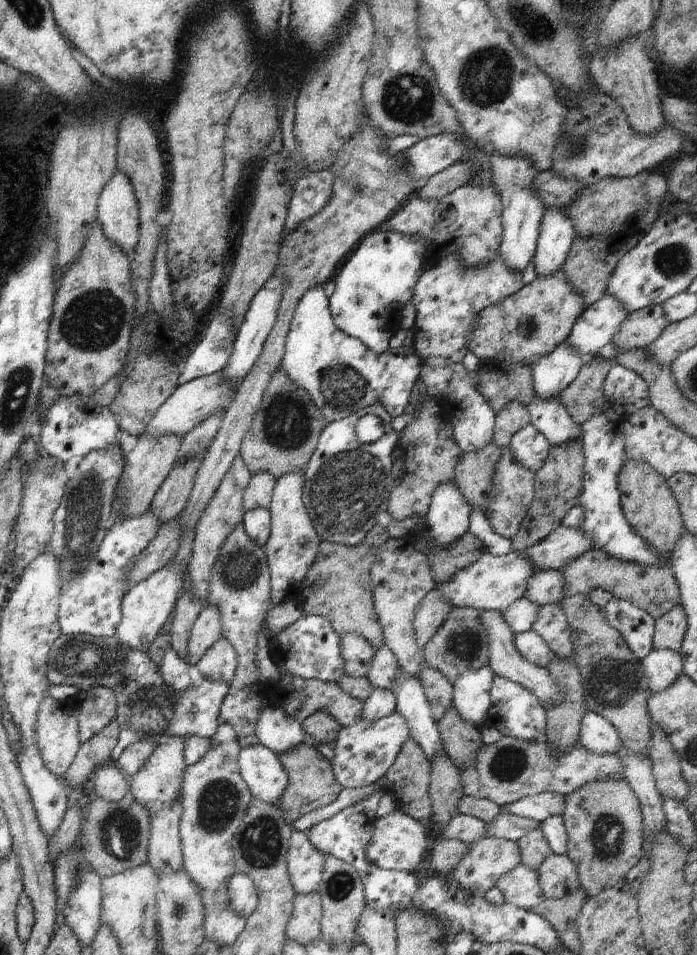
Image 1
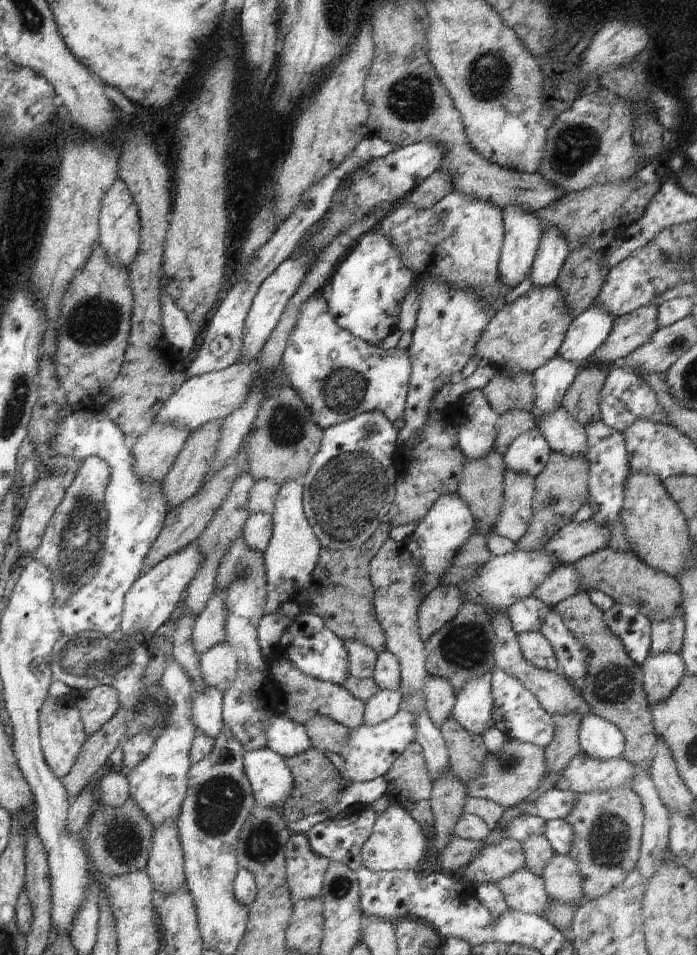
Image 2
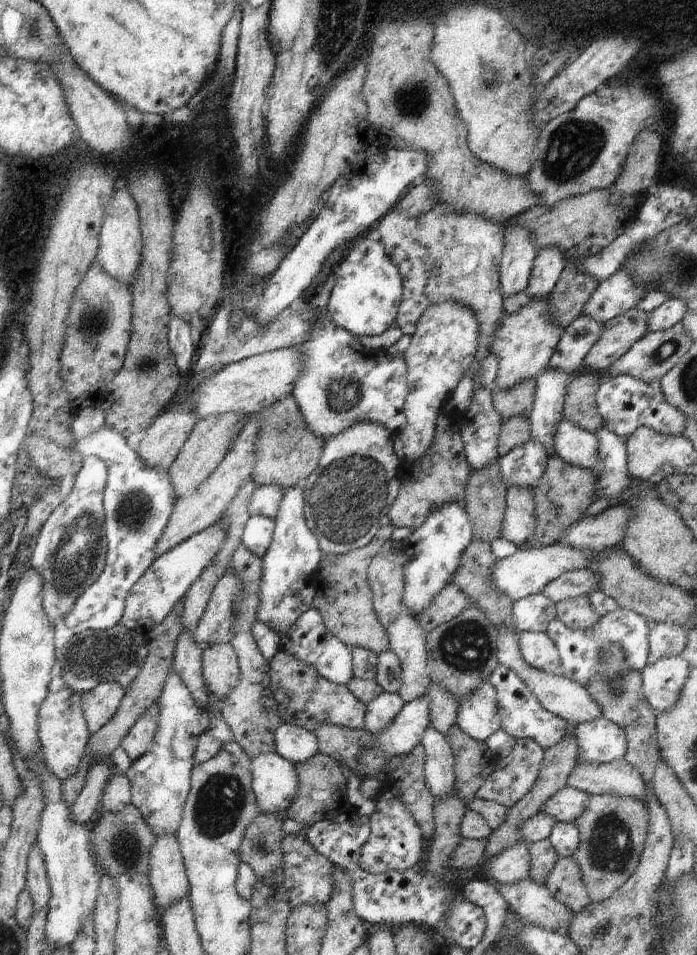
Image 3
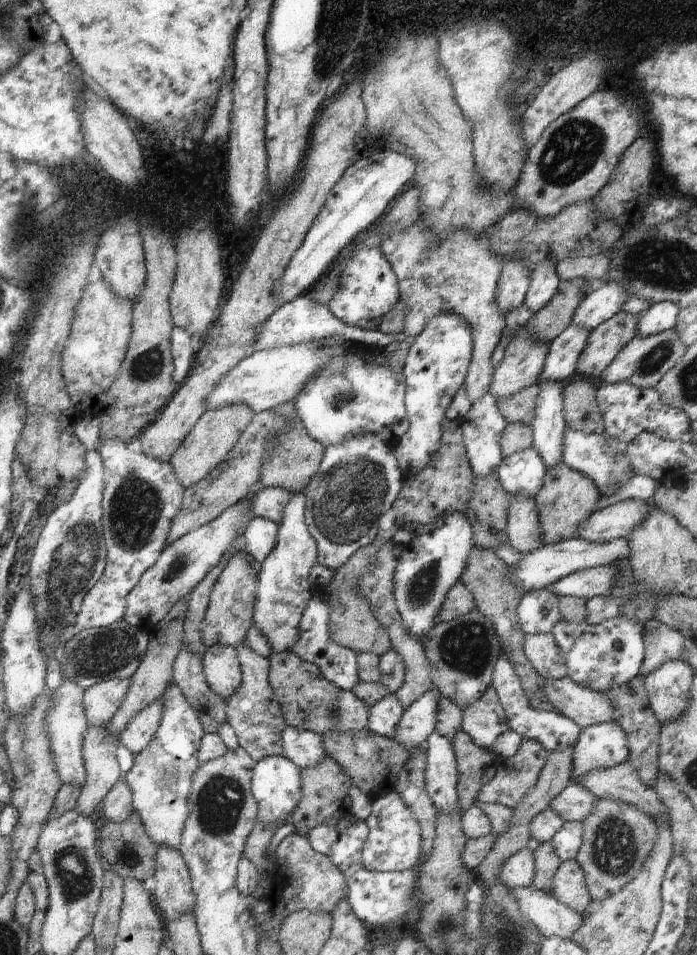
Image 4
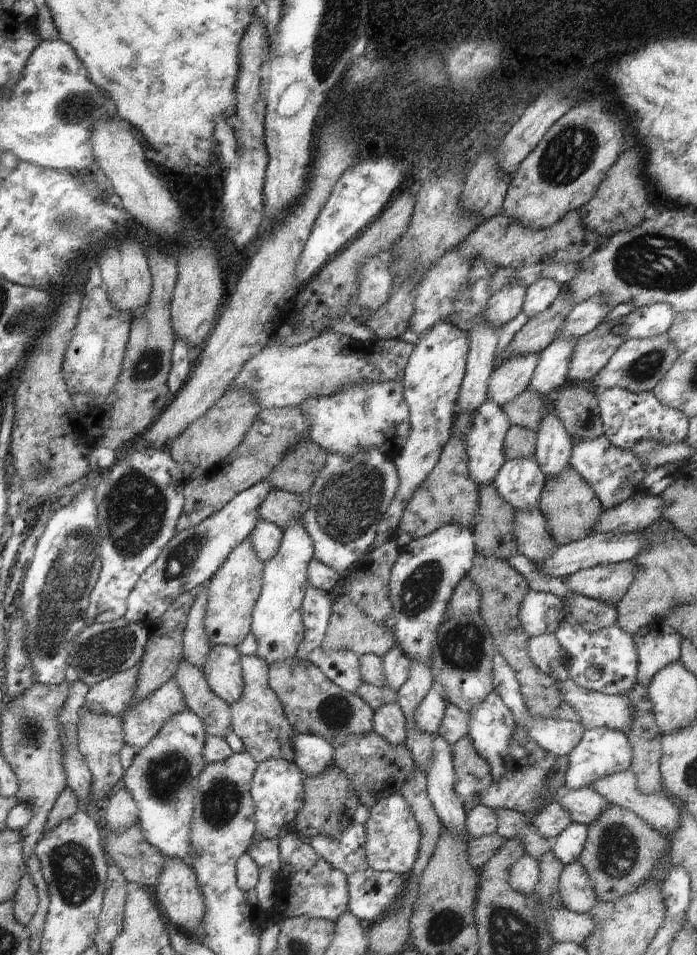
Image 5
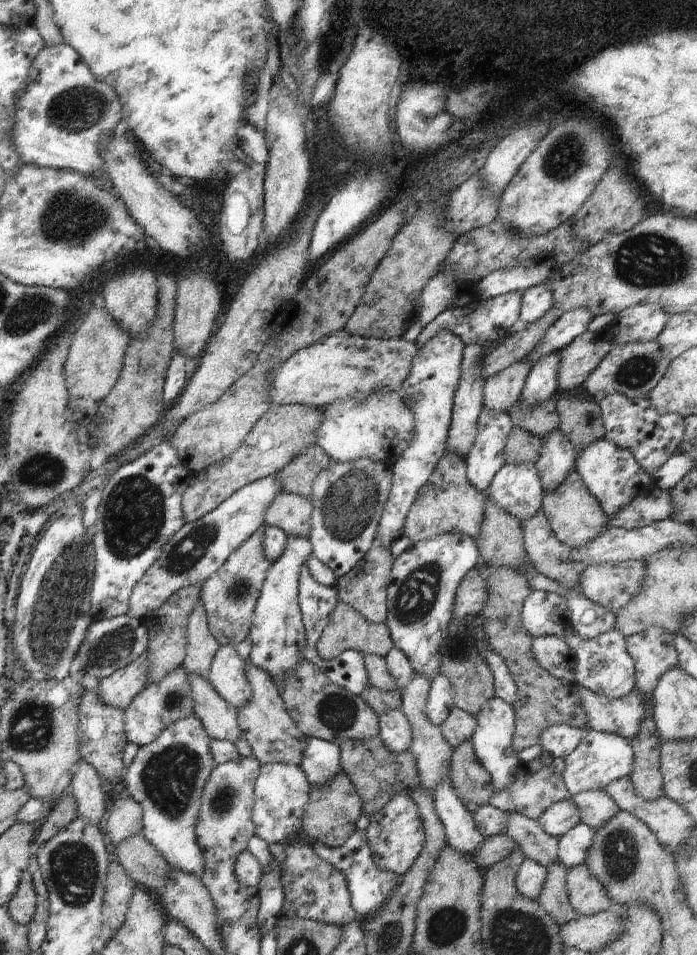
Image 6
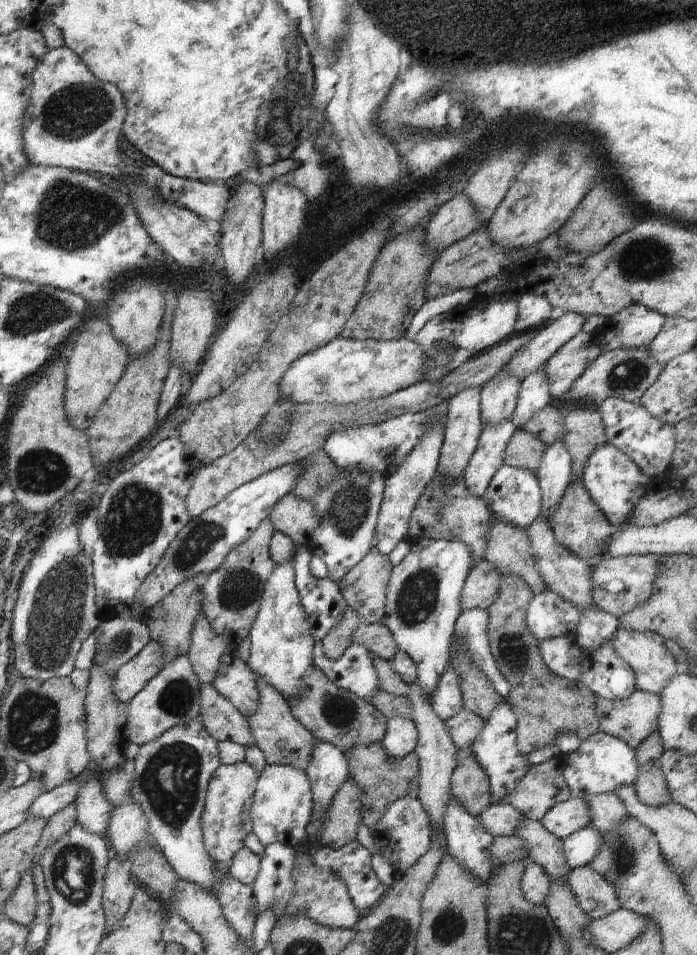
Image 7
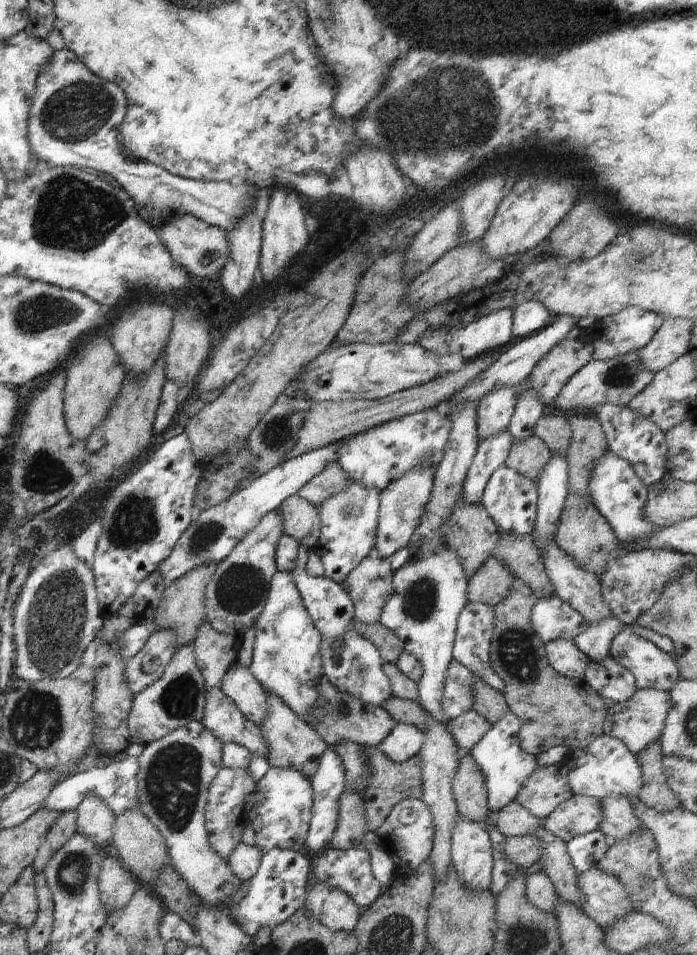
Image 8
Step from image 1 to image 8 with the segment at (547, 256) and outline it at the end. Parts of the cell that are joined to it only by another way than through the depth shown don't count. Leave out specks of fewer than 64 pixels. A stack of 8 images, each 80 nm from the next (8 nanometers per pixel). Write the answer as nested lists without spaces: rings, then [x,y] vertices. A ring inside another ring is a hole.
[[[528,300],[514,309],[512,337],[524,339],[532,333],[545,328],[555,319],[552,312],[538,300]]]

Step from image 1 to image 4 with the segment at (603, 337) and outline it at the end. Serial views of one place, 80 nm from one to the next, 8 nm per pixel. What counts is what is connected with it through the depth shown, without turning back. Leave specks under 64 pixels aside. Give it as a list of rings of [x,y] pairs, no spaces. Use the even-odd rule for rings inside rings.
[[[578,324],[569,325],[560,336],[550,343],[548,356],[538,376],[537,384],[548,382],[548,380],[566,383],[576,377],[576,362],[580,354],[587,348],[588,336],[590,336],[590,330]]]

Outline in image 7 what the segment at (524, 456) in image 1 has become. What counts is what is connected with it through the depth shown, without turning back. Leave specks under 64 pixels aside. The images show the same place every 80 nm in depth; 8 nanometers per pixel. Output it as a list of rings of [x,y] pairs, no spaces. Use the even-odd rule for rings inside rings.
[[[503,465],[494,474],[494,478],[482,498],[491,515],[500,518],[500,520],[506,520],[524,531],[540,516],[540,508],[542,508],[542,492],[537,475],[532,470],[509,465]]]

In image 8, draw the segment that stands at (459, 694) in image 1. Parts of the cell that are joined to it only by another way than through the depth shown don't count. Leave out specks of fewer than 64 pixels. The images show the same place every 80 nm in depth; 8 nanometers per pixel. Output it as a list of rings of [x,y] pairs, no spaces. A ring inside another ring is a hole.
[[[506,710],[506,714],[502,714],[502,718],[492,724],[482,740],[471,749],[471,756],[474,758],[476,765],[484,774],[487,787],[488,809],[490,813],[498,812],[514,801],[518,796],[520,788],[524,786],[526,778],[537,768],[536,757],[528,753],[524,753],[519,746],[518,738],[520,732],[520,722],[518,718],[510,711]]]

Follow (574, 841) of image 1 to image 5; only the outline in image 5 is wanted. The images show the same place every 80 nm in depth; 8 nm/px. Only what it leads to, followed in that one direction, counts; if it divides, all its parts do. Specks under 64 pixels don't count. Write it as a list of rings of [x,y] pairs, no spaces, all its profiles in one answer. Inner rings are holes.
[[[609,803],[587,828],[584,850],[578,863],[586,870],[589,881],[594,886],[594,894],[600,901],[614,902],[657,875],[661,875],[660,880],[664,882],[667,868],[662,871],[660,864],[664,860],[668,844],[665,837],[639,818],[638,814]]]

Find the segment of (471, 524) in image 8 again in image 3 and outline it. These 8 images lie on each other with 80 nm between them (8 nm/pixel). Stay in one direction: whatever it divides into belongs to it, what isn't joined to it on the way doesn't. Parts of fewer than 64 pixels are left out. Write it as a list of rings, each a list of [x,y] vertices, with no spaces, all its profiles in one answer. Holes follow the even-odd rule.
[[[438,414],[433,438],[430,450],[426,450],[426,454],[422,454],[422,458],[399,460],[400,493],[388,512],[389,522],[395,528],[407,527],[411,531],[417,530],[426,522],[430,514],[450,502],[458,502],[460,506],[465,507],[466,484],[471,467],[463,452],[459,428],[452,422],[450,416]]]

